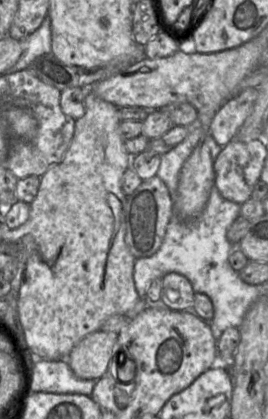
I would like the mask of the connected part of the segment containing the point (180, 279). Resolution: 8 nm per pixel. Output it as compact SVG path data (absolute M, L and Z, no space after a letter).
M175 272L167 273L162 278L160 302L171 310L192 310L194 290L189 280Z

